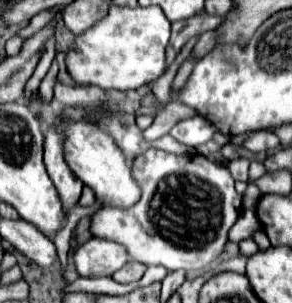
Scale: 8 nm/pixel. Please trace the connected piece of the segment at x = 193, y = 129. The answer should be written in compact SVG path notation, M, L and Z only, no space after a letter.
M191 116L191 118L179 120L169 130L169 134L177 142L181 142L189 148L197 148L197 146L211 140L211 134L215 134L215 126L211 126L211 122L207 122L203 116Z

